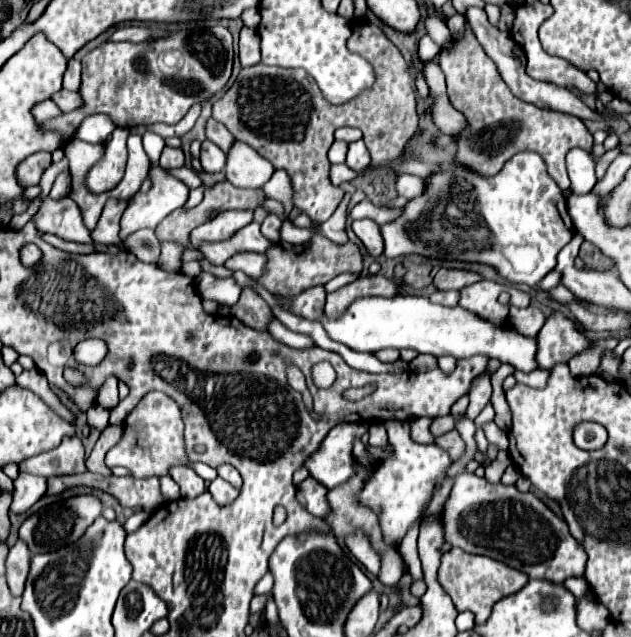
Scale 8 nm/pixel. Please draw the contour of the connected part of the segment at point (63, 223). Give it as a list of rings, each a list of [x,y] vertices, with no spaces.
[[[45,197],[39,213],[35,215],[35,223],[41,233],[53,233],[75,243],[93,243],[89,229],[83,225],[77,203],[73,203],[69,197],[57,201]]]

